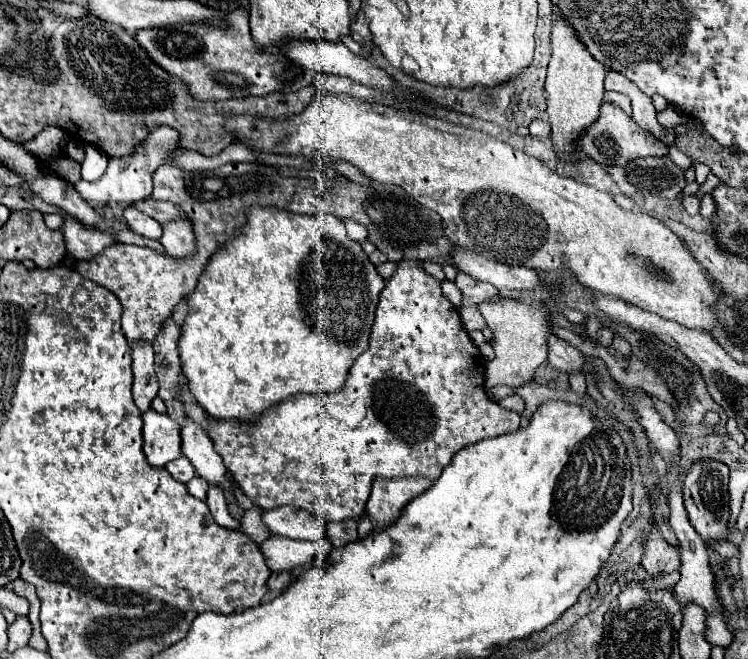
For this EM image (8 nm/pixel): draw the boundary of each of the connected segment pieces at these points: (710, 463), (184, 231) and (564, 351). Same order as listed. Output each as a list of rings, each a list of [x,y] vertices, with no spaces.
[[[704,460],[700,464],[694,464],[686,478],[684,478],[684,506],[688,510],[688,518],[692,528],[702,536],[702,540],[726,540],[730,530],[728,530],[728,518],[730,518],[730,508],[728,508],[728,466],[714,462],[714,460]]]
[[[184,220],[166,224],[160,242],[174,258],[188,258],[196,252],[196,236],[192,232],[192,226]]]
[[[550,334],[548,336],[548,362],[562,370],[562,372],[578,372],[582,370],[584,364],[584,356],[580,354],[578,348],[574,348],[570,342],[560,340],[558,336]]]

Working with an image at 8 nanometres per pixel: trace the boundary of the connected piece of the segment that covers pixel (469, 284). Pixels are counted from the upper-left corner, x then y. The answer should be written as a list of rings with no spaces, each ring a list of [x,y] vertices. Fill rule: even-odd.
[[[458,272],[456,286],[464,292],[464,304],[480,304],[480,302],[490,300],[492,296],[498,294],[498,290],[494,286],[486,286],[482,282],[476,282],[474,278],[466,276],[464,272]]]

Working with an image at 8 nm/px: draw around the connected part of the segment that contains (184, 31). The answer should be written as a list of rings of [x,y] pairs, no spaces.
[[[238,8],[226,16],[224,28],[218,24],[178,24],[170,28],[148,28],[136,32],[138,44],[144,52],[170,76],[178,76],[190,96],[196,100],[226,100],[242,96],[266,96],[282,90],[284,84],[276,78],[286,66],[286,58],[280,54],[260,52],[250,38],[249,12]]]

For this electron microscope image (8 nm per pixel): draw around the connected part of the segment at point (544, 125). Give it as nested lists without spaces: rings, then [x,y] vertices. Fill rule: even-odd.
[[[536,118],[528,128],[530,128],[532,136],[538,136],[538,138],[548,138],[550,136],[550,124],[542,118]]]

